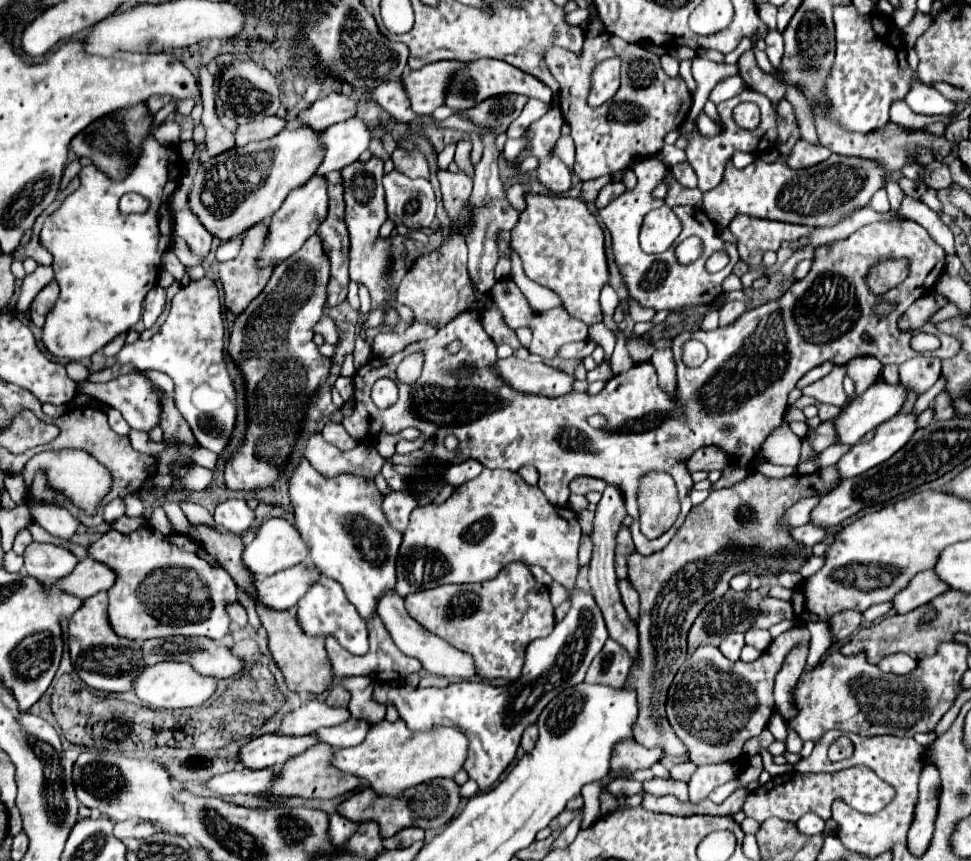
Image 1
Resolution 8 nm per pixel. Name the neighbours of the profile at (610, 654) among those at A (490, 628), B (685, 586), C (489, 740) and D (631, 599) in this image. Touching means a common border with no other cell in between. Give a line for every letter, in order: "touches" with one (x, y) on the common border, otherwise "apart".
A: apart
B: touches (628, 673)
C: touches (593, 659)
D: apart

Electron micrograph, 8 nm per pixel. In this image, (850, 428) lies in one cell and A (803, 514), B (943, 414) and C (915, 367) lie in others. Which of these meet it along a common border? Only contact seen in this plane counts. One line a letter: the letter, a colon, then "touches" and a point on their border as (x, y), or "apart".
A: apart
B: apart
C: touches (902, 386)

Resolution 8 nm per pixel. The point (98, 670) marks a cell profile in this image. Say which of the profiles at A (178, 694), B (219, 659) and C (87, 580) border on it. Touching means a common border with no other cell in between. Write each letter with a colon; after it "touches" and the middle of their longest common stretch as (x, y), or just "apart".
A: touches (134, 678)
B: touches (142, 655)
C: touches (94, 594)

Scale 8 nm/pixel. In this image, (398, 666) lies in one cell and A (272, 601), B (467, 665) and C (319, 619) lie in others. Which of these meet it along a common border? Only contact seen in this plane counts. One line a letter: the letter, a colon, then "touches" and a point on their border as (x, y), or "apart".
A: apart
B: touches (396, 644)
C: touches (346, 648)

